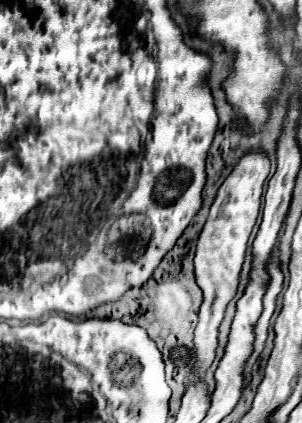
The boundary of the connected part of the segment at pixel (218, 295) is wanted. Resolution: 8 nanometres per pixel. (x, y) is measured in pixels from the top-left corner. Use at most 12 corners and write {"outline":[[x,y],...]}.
{"outline":[[246,152],[222,182],[196,244],[204,300],[194,368],[216,356],[270,174]]}

